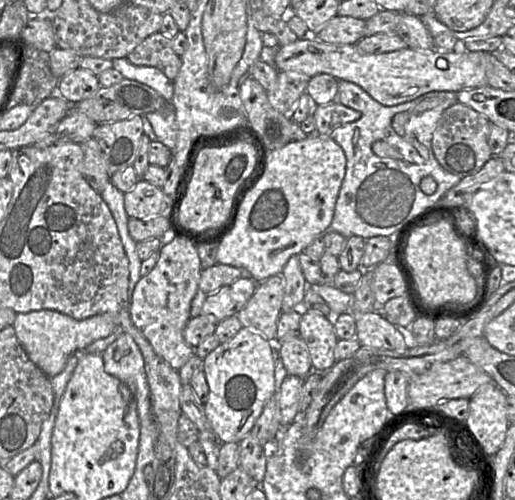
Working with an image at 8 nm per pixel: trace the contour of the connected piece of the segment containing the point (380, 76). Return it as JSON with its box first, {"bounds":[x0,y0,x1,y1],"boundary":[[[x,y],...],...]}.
{"bounds":[274,38,491,106],"boundary":[[[298,38],[296,41],[280,45],[274,55],[274,66],[278,71],[299,72],[310,77],[317,74],[329,74],[337,80],[346,80],[362,87],[379,103],[385,106],[395,106],[412,101],[421,95],[435,92],[455,92],[465,89],[487,86],[486,66],[491,53],[471,52],[456,49],[453,52],[442,52],[438,49],[418,50],[405,48],[397,51],[368,54],[361,52],[354,44],[325,43],[314,38]]]}

